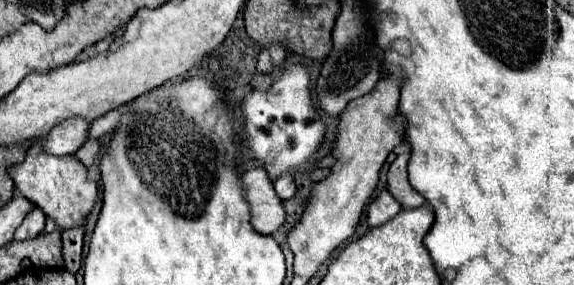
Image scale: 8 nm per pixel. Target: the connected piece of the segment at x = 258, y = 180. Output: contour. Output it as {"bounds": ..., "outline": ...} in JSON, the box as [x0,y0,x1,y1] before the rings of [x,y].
{"bounds":[243,168,285,234],"outline":[[[263,168],[247,170],[243,174],[243,186],[251,204],[251,226],[259,234],[273,234],[285,220],[285,208],[267,172]]]}

